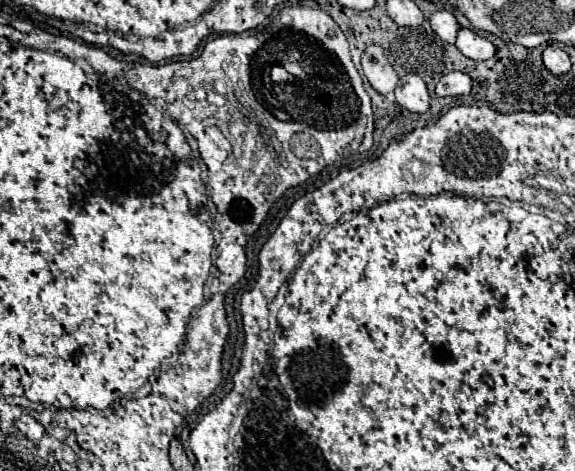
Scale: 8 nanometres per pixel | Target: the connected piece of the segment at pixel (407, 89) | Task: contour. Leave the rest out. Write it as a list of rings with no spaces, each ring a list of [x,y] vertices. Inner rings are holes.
[[[414,73],[402,77],[396,87],[396,103],[412,113],[426,113],[430,103],[426,83]]]

